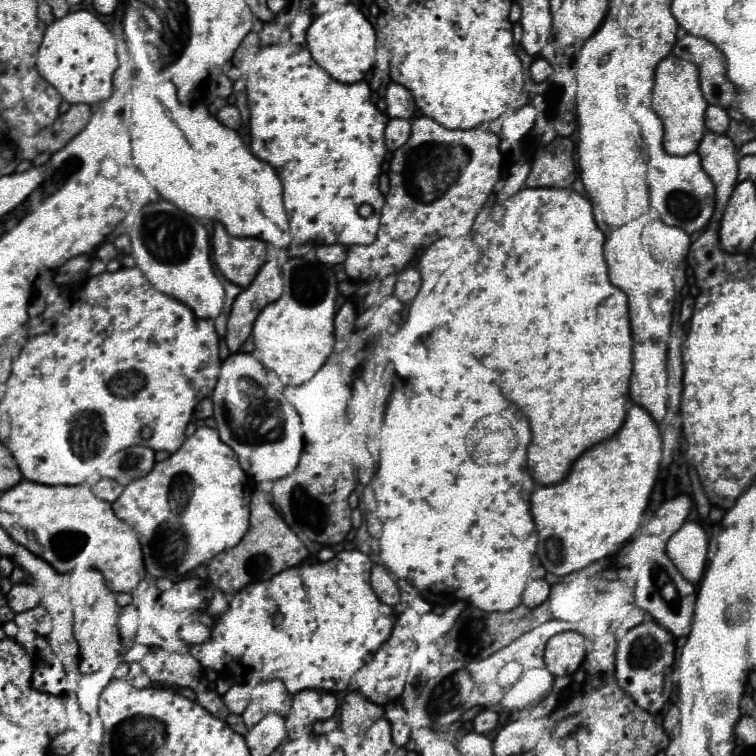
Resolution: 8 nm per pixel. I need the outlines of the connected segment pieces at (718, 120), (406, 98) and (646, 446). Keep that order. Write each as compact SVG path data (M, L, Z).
M708 106L708 110L706 110L706 128L708 130L722 134L728 130L728 124L730 124L730 118L722 106Z
M392 82L386 90L386 104L388 104L388 116L394 118L406 118L406 120L412 120L414 118L414 112L416 112L416 106L414 106L414 98L412 98L412 92L396 82Z
M634 404L616 436L584 452L560 484L538 486L532 492L530 510L540 538L536 552L540 564L550 574L566 576L614 554L640 528L660 472L660 460L660 426L644 408Z

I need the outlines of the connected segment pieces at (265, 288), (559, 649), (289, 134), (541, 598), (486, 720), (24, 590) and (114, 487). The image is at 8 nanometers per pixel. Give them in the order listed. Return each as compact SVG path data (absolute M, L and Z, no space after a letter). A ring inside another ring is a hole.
M276 260L264 262L254 282L238 294L232 306L232 314L228 318L228 334L224 338L230 352L240 350L246 338L250 338L254 320L260 314L260 310L270 302L276 302L282 296L282 290L284 290L282 268L276 264Z
M560 632L546 644L546 668L554 676L572 676L586 658L584 636L578 632Z
M304 44L262 46L242 62L240 70L248 88L250 150L254 156L260 156L260 160L272 164L284 184L284 208L290 216L292 242L338 242L344 246L372 244L378 234L380 210L384 204L384 196L378 190L378 178L386 156L384 128L390 118L370 102L368 82L342 84L334 80L312 60L312 54ZM360 204L370 204L374 214L362 218L358 214Z
M530 580L522 594L522 604L528 608L536 608L550 596L550 584L546 580Z
M484 708L476 718L474 718L474 730L480 734L486 734L498 726L498 714L490 708Z
M22 582L22 584L14 584L14 588L8 592L6 600L14 612L22 612L22 610L30 610L36 604L40 604L40 594L34 584Z
M102 478L100 482L96 482L96 484L92 486L92 492L94 492L98 498L106 500L106 502L114 502L114 500L122 494L122 490L124 490L124 486L118 484L116 480L110 480L110 478Z

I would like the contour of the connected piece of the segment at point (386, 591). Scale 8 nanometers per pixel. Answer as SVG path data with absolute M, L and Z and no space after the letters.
M374 566L372 568L372 576L370 576L370 584L376 592L376 596L388 604L388 606L396 606L400 602L400 588L396 586L394 576L384 568L384 566Z

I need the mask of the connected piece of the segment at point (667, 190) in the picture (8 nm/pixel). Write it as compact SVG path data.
M638 106L634 118L640 126L642 138L648 146L648 176L646 184L650 188L650 206L660 220L668 226L684 228L688 234L706 228L716 208L716 192L710 176L702 170L700 156L696 152L686 156L672 156L662 148L662 120L648 106Z

